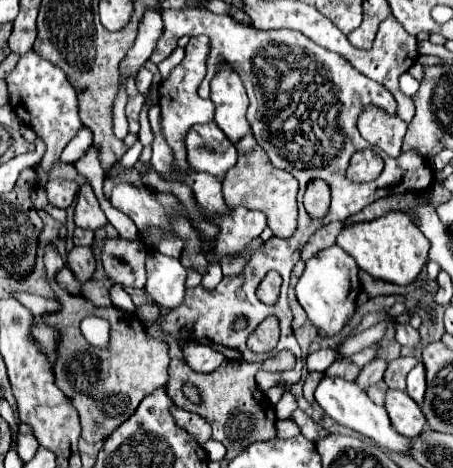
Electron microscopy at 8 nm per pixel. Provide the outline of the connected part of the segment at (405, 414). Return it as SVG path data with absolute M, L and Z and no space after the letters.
M389 389L387 397L385 397L385 409L389 413L391 425L401 435L415 439L423 433L427 419L423 415L421 407L405 391L391 391Z

